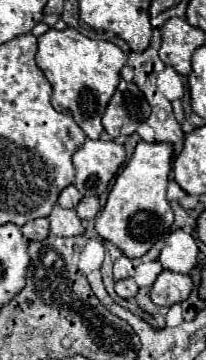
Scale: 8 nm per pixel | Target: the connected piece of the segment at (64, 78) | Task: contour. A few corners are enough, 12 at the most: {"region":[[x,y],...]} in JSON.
{"region":[[73,28],[39,36],[57,112],[91,140],[127,54]]}

